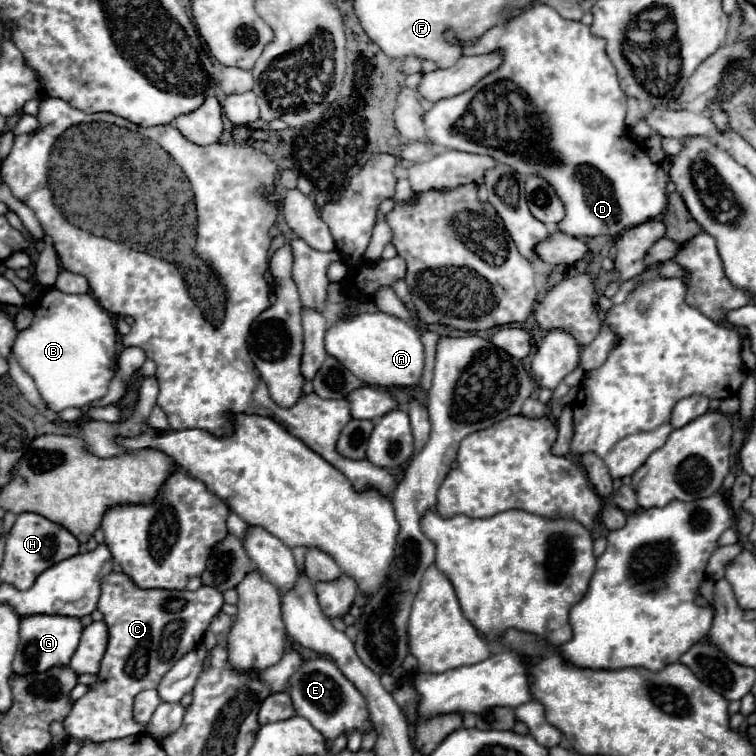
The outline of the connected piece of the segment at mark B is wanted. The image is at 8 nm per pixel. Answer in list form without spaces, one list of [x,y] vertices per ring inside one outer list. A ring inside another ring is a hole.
[[[48,288],[34,304],[32,324],[18,332],[12,352],[20,368],[32,376],[44,404],[52,412],[80,408],[108,392],[116,368],[114,318],[90,294],[64,294]]]

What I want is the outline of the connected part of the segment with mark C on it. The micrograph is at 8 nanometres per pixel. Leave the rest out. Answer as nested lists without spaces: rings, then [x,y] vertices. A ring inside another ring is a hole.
[[[122,572],[106,574],[100,580],[100,600],[96,608],[104,614],[104,622],[108,626],[108,646],[100,662],[96,682],[88,686],[88,692],[72,704],[68,716],[64,718],[68,736],[80,744],[88,740],[100,744],[106,740],[142,734],[144,726],[132,718],[134,696],[142,690],[156,688],[176,660],[202,642],[206,628],[220,612],[222,604],[222,594],[210,586],[200,586],[196,592],[162,588],[142,590]],[[162,640],[164,662],[158,654]]]

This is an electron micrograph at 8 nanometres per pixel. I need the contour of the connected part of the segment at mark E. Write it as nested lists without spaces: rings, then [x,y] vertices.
[[[320,656],[304,660],[298,672],[294,672],[288,680],[288,694],[296,714],[306,718],[326,740],[334,740],[342,732],[350,734],[356,728],[360,732],[372,728],[364,696],[354,688],[354,684],[350,684],[350,680],[346,680],[332,658]]]

